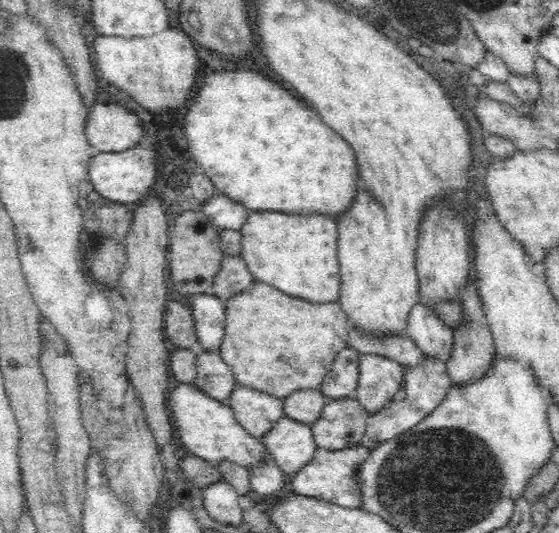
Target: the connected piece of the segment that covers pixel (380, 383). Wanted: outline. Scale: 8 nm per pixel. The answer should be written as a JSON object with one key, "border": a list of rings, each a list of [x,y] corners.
{"border":[[[358,353],[358,379],[354,397],[372,413],[400,389],[402,363],[380,353]]]}

